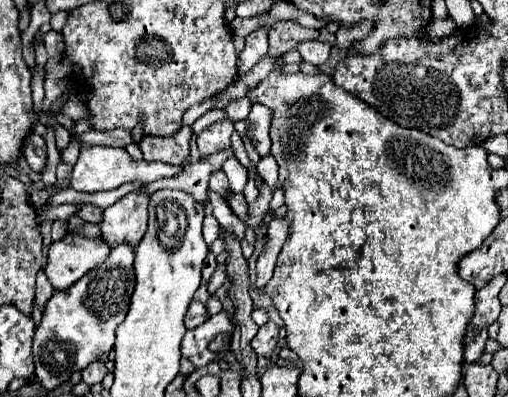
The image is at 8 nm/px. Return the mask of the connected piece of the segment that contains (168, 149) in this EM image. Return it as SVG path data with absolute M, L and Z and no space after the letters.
M181 127L175 135L169 135L169 137L145 135L137 145L145 161L181 165L189 155L189 139L191 139L191 127Z

